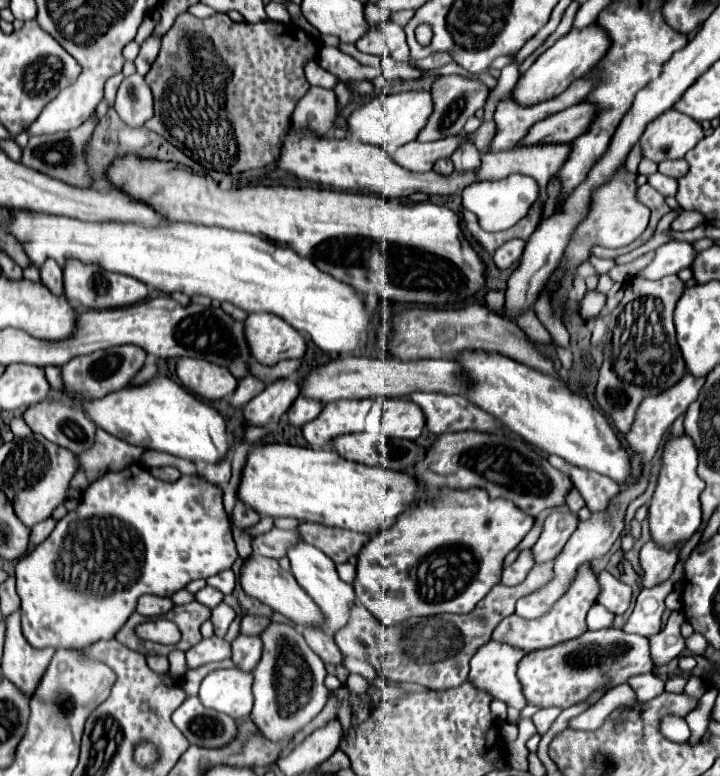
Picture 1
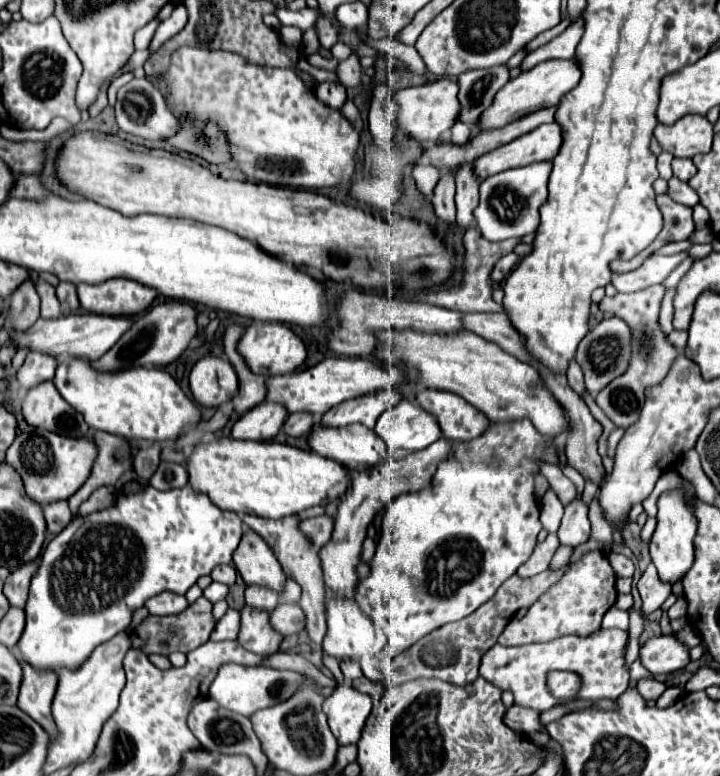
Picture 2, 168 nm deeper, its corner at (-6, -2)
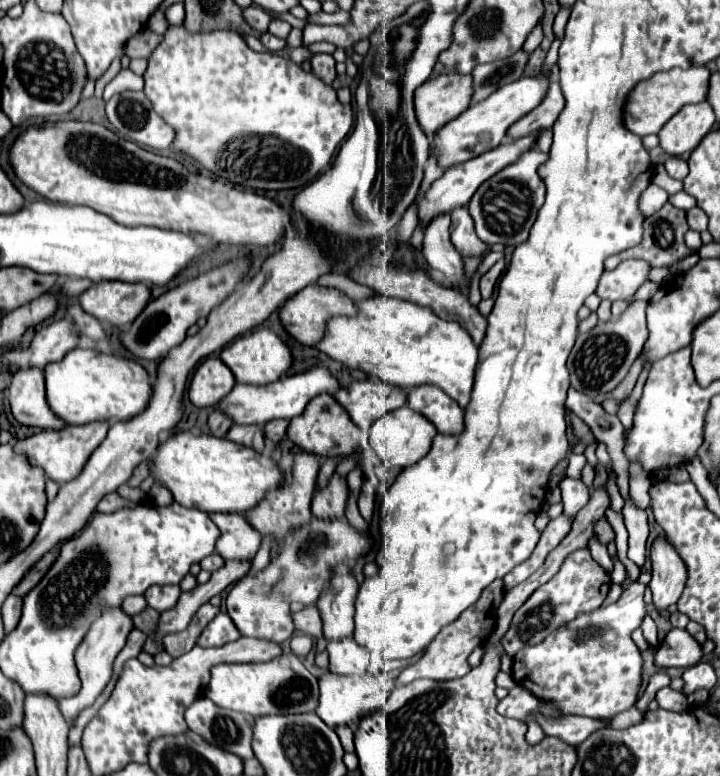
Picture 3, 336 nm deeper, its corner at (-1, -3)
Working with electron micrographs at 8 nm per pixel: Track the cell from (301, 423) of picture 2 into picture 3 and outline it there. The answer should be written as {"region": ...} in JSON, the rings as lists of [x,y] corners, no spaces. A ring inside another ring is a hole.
{"region":[[[275,419],[275,421],[269,421],[263,429],[265,429],[265,435],[273,443],[279,443],[287,435],[287,427],[289,427],[289,421],[287,419]]]}

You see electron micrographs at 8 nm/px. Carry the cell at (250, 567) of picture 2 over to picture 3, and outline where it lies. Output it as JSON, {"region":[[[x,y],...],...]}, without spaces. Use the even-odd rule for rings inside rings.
{"region":[[[211,515],[215,525],[221,529],[221,537],[217,541],[217,553],[225,561],[253,561],[261,547],[261,533],[253,531],[243,515]]]}

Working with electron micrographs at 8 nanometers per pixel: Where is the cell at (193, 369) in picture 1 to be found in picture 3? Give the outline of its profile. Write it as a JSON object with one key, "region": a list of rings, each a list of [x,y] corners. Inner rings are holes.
{"region":[[[207,357],[193,373],[189,385],[189,401],[195,407],[217,405],[235,385],[235,375],[219,357]]]}

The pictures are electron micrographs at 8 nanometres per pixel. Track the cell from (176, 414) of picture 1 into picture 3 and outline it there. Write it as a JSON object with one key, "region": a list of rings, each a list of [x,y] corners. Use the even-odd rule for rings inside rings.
{"region":[[[75,347],[61,361],[45,367],[49,407],[67,423],[83,425],[95,421],[129,421],[143,413],[153,395],[149,373],[131,359],[103,355],[95,349]]]}

